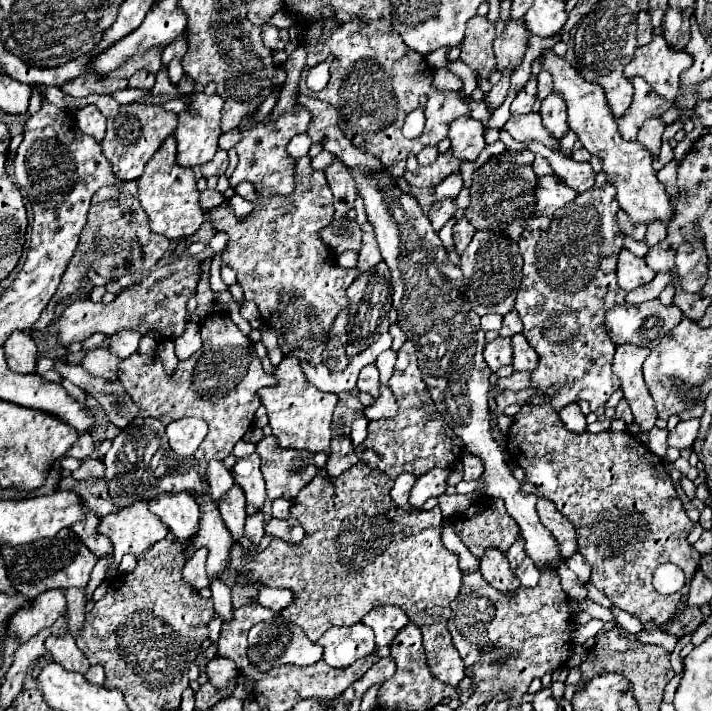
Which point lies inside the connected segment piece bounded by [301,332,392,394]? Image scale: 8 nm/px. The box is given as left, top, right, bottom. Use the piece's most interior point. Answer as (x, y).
(319, 376)

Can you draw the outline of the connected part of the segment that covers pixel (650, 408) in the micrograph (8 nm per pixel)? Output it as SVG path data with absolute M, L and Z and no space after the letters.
M618 346L614 356L614 374L620 378L624 398L628 400L634 420L642 426L642 432L650 432L654 428L654 422L658 418L658 412L654 408L654 400L646 388L646 382L642 378L642 364L650 350L640 346Z

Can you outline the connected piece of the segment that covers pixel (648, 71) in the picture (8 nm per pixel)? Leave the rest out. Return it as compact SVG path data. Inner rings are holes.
M654 36L650 44L644 48L636 48L636 54L632 62L624 68L626 78L640 76L652 88L668 100L674 100L678 94L678 80L682 70L692 66L692 58L686 52L672 50L666 40L660 36Z

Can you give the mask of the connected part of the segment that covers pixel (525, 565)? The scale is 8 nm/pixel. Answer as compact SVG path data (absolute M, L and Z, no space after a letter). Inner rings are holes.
M526 558L516 570L514 570L516 578L520 580L522 586L530 588L530 586L536 586L538 584L538 578L540 578L540 570L534 566L534 562L530 558Z

